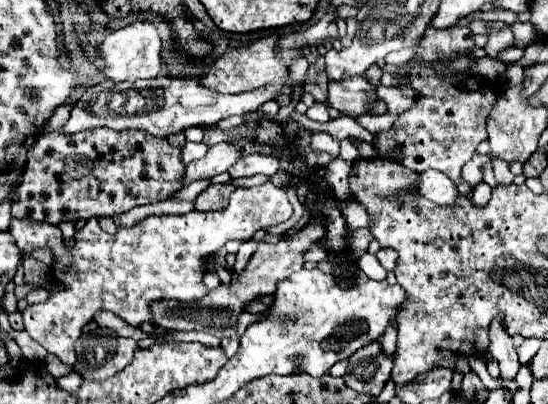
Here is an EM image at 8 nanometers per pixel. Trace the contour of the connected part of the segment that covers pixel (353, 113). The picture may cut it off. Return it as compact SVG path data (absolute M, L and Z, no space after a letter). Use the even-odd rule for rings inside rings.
M363 76L345 78L343 82L329 84L329 104L345 116L357 118L369 112L369 106L379 100L377 88Z

